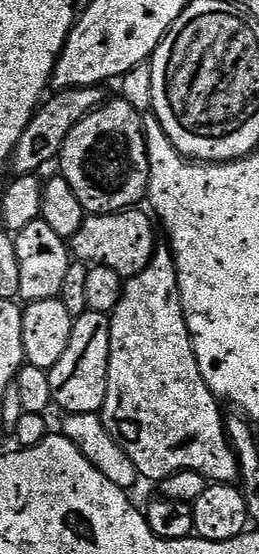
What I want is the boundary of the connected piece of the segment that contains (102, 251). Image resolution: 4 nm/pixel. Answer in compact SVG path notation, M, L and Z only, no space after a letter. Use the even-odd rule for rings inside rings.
M131 208L122 210L119 214L89 215L84 220L80 232L76 232L76 236L69 239L68 245L73 257L90 266L112 268L112 272L118 273L123 280L134 278L148 268L156 249L155 219L145 209L143 210L142 208Z

